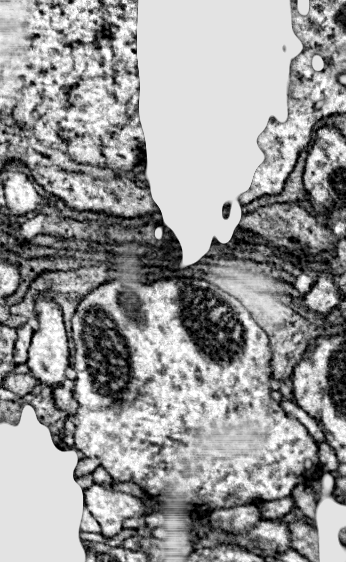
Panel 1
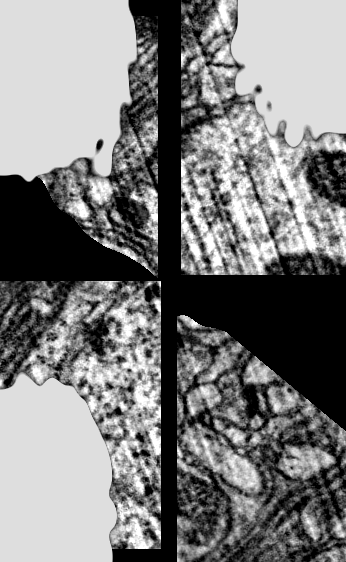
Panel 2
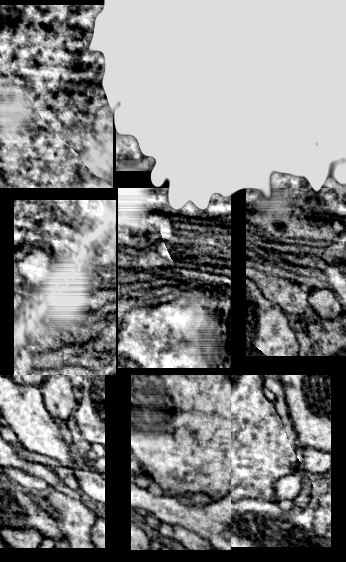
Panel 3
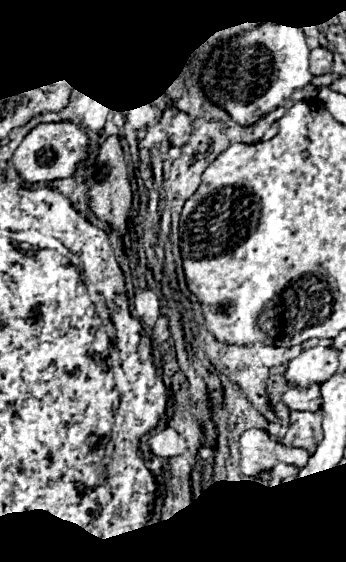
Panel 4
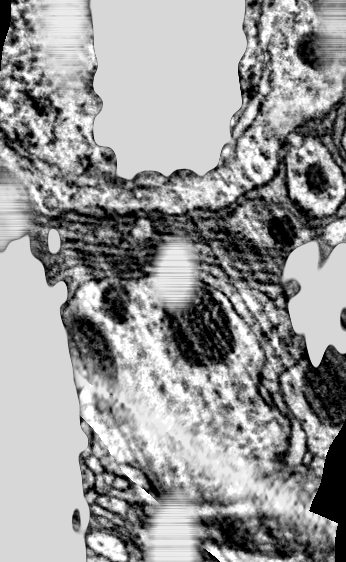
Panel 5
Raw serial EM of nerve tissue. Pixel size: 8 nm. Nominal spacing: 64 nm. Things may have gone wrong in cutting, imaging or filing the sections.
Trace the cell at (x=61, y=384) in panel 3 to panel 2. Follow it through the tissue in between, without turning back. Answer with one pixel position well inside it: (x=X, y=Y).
(x=214, y=453)

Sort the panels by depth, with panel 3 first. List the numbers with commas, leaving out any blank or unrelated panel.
3, 4, 5, 1, 2

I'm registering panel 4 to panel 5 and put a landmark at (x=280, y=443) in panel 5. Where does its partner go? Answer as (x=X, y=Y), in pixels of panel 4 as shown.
(x=303, y=108)

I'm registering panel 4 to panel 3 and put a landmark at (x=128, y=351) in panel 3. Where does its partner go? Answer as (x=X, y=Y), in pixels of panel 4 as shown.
(x=258, y=319)

